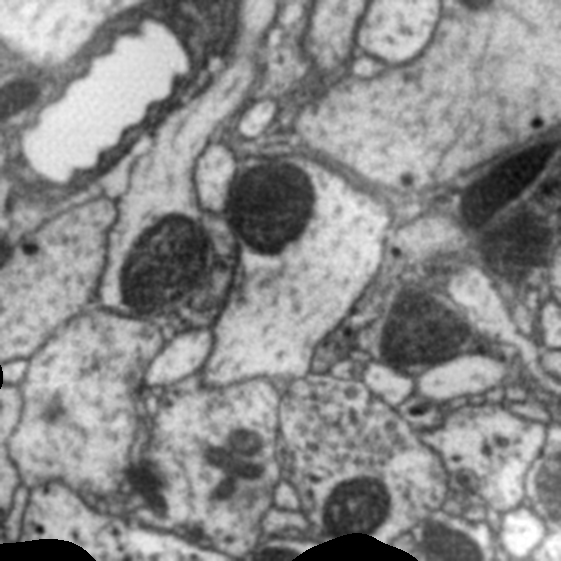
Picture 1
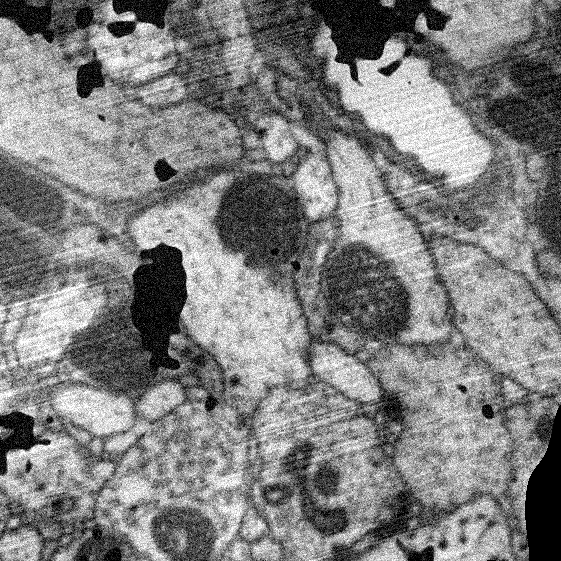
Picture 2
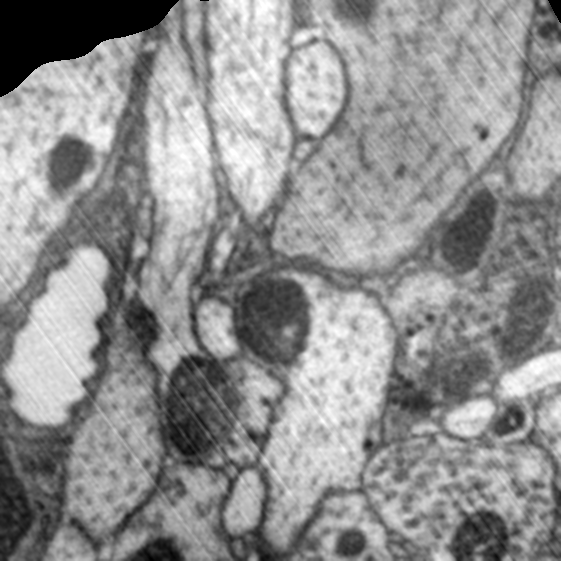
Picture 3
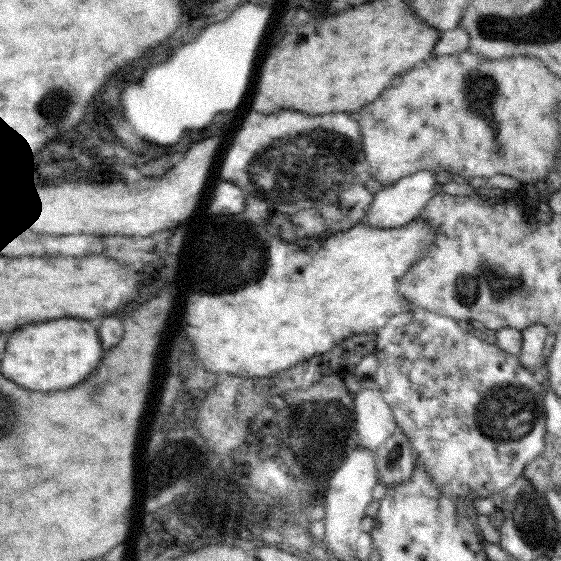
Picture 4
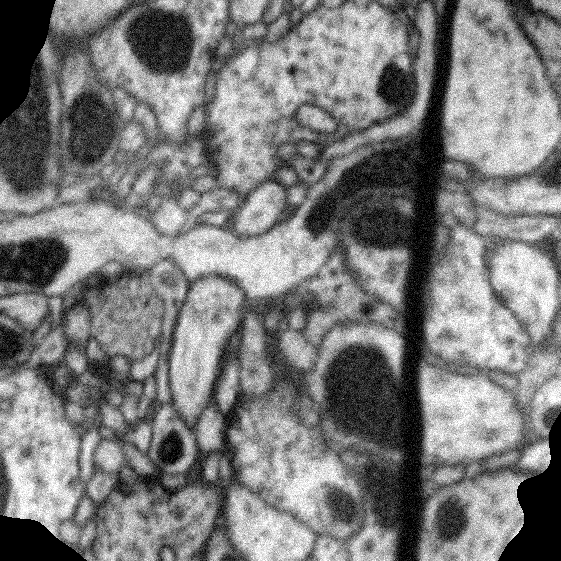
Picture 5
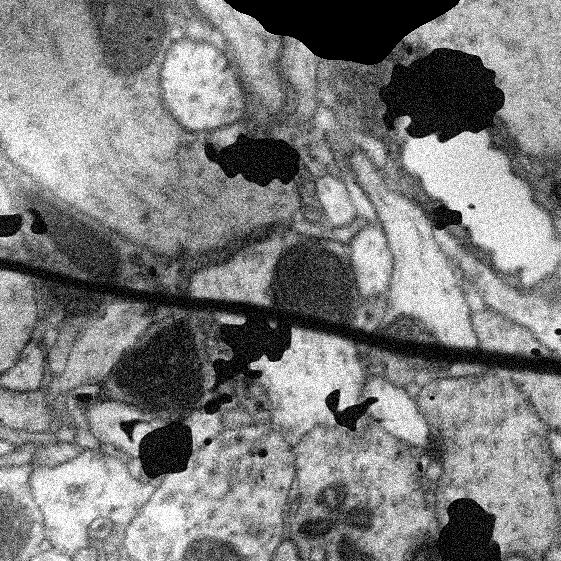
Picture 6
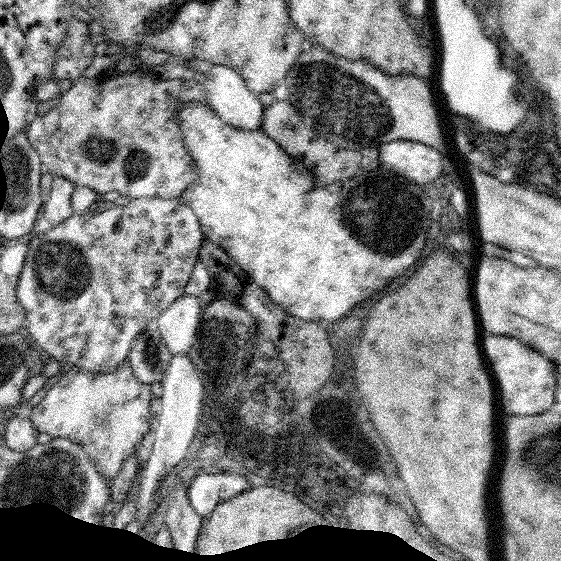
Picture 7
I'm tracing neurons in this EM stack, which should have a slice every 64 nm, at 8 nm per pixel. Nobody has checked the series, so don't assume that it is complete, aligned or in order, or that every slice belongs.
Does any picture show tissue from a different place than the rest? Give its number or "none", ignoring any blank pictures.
5

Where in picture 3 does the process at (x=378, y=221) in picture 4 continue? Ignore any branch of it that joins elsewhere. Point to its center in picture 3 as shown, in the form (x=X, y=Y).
(x=242, y=512)

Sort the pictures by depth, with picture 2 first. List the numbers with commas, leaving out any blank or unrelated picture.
2, 6, 1, 4, 7, 3

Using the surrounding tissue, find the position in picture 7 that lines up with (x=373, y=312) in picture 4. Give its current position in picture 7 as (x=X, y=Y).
(x=216, y=217)

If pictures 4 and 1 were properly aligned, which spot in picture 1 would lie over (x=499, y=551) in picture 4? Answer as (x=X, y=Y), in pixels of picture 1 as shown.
(x=495, y=526)

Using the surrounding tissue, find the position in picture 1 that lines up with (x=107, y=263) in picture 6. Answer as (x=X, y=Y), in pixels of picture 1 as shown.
(x=480, y=194)

